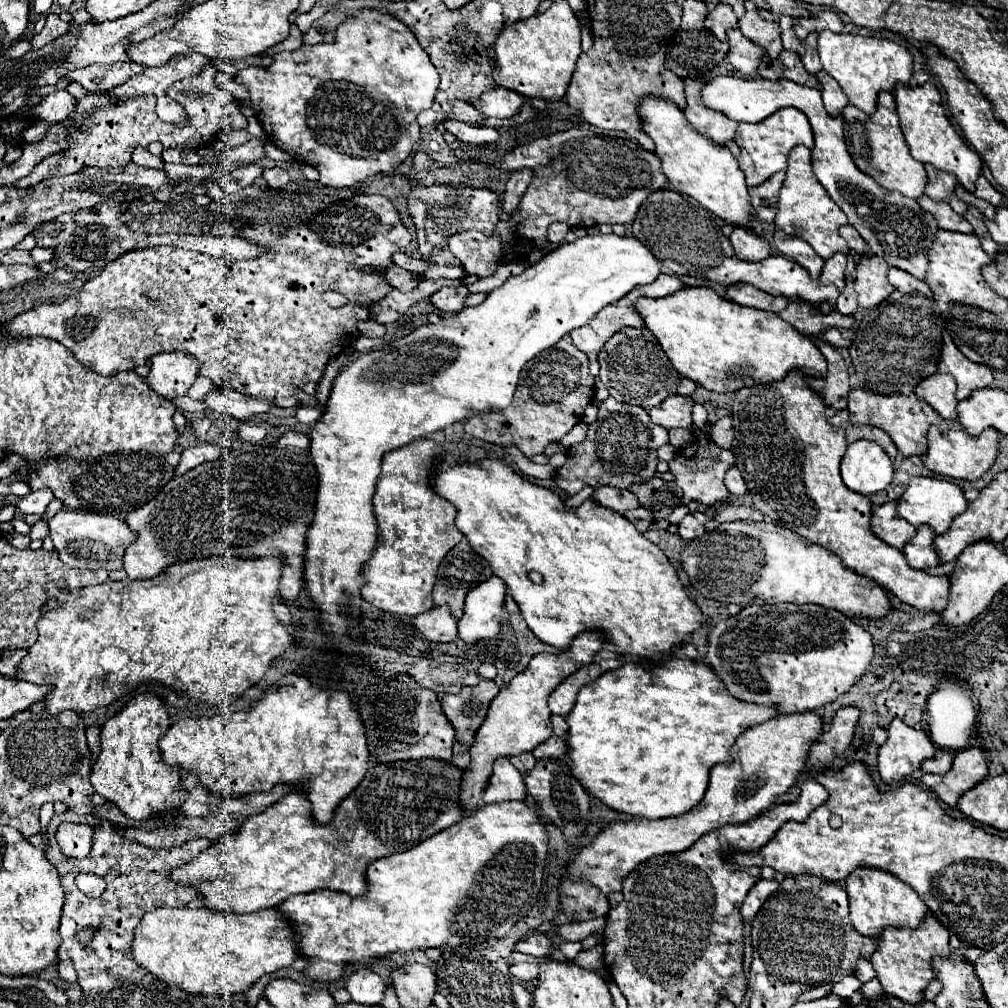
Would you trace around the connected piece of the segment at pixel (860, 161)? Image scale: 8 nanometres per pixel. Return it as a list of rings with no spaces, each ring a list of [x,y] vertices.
[[[890,91],[880,93],[878,107],[872,115],[856,109],[854,105],[846,105],[846,109],[842,109],[842,117],[844,117],[844,141],[848,145],[848,153],[852,155],[856,167],[862,173],[874,177],[874,181],[878,185],[882,185],[884,189],[900,191],[906,197],[916,199],[916,197],[924,195],[926,169],[920,161],[916,161],[908,153],[908,145],[904,141],[900,125],[898,125],[894,95]]]

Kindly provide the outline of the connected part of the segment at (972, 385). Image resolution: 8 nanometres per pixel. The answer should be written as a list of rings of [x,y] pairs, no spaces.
[[[944,335],[940,357],[938,357],[938,371],[948,373],[956,379],[956,397],[958,401],[966,399],[974,389],[988,387],[992,383],[992,371],[988,365],[978,365],[974,361],[966,361],[962,353],[956,349],[952,339]]]

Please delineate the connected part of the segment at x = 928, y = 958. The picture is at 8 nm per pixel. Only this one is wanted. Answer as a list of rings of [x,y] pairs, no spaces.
[[[928,913],[926,925],[922,925],[922,929],[886,929],[886,933],[882,933],[882,941],[878,941],[878,951],[870,961],[886,995],[896,997],[908,1005],[918,1005],[924,1001],[924,989],[934,979],[932,959],[950,955],[948,929],[942,927],[942,923],[932,913]]]

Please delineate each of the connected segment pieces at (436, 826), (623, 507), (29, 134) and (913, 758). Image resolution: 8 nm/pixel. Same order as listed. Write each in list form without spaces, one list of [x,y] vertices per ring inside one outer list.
[[[434,759],[372,765],[354,793],[338,805],[334,819],[326,827],[312,823],[310,801],[302,791],[292,791],[266,811],[252,815],[244,825],[240,825],[238,831],[226,833],[196,859],[174,869],[170,879],[186,887],[194,887],[204,897],[206,909],[224,913],[254,913],[260,909],[272,909],[290,895],[312,893],[318,889],[334,889],[348,893],[350,897],[358,897],[366,891],[364,871],[370,861],[408,851],[416,843],[448,829],[462,819],[462,809],[458,805],[460,777],[462,769]]]
[[[596,487],[592,493],[592,501],[618,513],[638,507],[638,499],[632,493],[628,493],[628,489],[614,489],[614,487]]]
[[[34,121],[34,123],[30,123],[30,127],[24,131],[24,141],[26,141],[26,143],[36,143],[36,141],[40,141],[40,139],[44,137],[44,133],[46,133],[48,127],[50,127],[50,125],[48,125],[46,121]]]
[[[894,719],[886,743],[878,749],[878,773],[882,783],[890,785],[914,773],[924,759],[934,757],[934,751],[936,749],[924,731]]]

